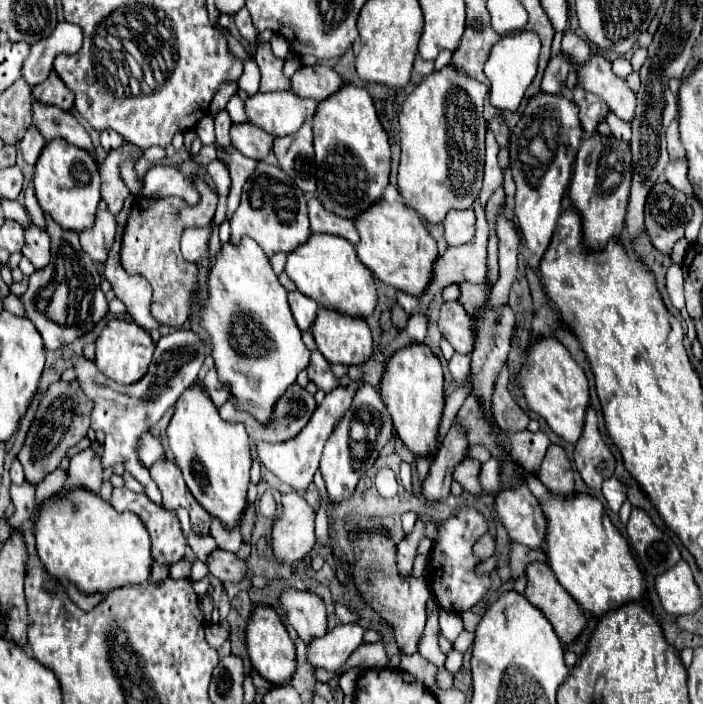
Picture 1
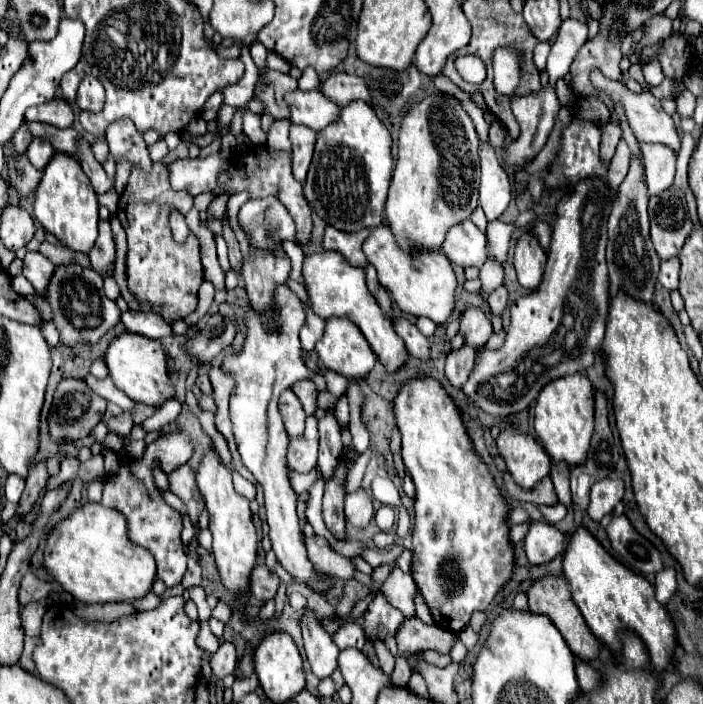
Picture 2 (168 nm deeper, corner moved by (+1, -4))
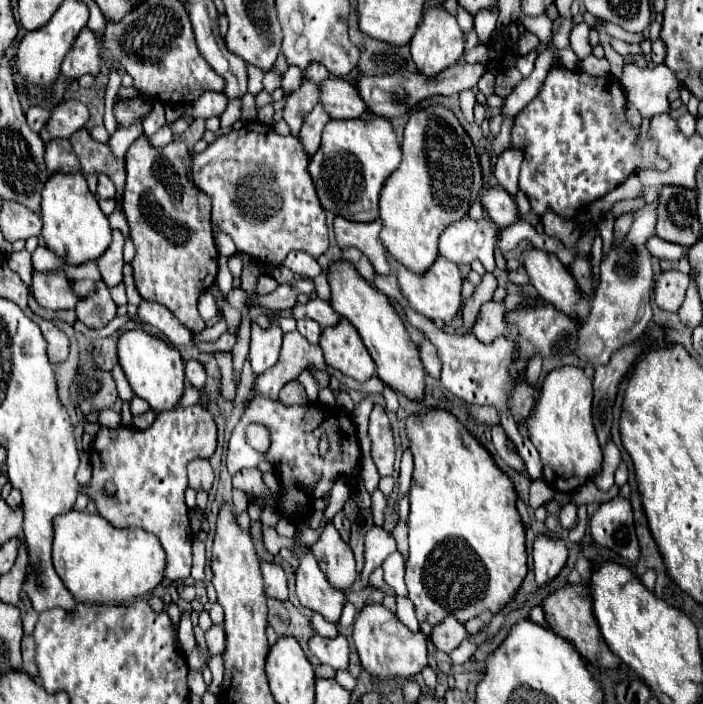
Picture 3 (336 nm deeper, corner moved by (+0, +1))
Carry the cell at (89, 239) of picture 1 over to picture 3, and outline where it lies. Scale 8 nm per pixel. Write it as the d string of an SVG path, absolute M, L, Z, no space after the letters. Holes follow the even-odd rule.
M113 229L113 239L111 245L107 247L107 251L97 259L99 271L101 271L101 279L105 281L105 285L115 287L123 281L123 233L119 229Z

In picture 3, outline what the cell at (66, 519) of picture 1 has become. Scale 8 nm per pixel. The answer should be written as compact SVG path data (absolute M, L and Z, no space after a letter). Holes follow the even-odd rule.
M69 511L53 521L53 565L65 587L83 603L129 603L149 595L163 579L165 553L157 537L143 529L117 529L105 517L87 511Z

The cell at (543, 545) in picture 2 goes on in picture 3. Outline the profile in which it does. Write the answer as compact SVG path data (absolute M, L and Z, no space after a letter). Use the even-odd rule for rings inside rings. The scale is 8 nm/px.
M541 533L533 543L533 559L535 559L535 579L539 585L543 585L563 569L567 561L567 547L561 539Z

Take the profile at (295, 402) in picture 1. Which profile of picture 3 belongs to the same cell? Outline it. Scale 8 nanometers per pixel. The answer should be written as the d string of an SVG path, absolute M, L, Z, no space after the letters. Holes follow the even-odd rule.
M289 381L283 389L281 389L281 403L291 407L291 405L307 405L307 397L305 397L305 389L299 381Z

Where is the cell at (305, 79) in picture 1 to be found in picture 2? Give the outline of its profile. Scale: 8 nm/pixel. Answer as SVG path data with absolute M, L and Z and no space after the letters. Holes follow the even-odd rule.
M332 74L326 82L320 84L320 90L334 102L338 102L340 106L346 106L354 100L364 100L370 102L370 88L368 84L358 78L358 76L350 76L350 74Z

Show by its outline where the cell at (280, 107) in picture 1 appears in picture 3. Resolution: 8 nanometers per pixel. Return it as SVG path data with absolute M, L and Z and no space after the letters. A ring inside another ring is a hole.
M337 77L321 81L317 95L319 95L317 101L323 105L331 119L355 119L367 111L357 89L349 81Z

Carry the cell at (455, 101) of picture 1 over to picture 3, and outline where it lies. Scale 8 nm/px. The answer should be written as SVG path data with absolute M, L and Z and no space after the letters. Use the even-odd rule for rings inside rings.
M431 105L419 109L409 117L403 133L401 151L403 151L403 161L385 181L379 197L379 209L381 209L379 217L383 221L381 241L389 251L389 255L399 259L399 263L403 263L407 269L415 273L425 273L431 267L431 263L437 259L439 235L443 233L447 223L465 217L469 207L479 199L483 185L481 165L471 137L467 135L455 113L443 105Z

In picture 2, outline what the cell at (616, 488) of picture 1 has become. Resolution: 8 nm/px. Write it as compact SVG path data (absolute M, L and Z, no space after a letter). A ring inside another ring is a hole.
M604 478L602 482L596 482L590 490L588 516L598 522L604 514L612 512L612 508L622 500L622 496L624 482L620 478Z

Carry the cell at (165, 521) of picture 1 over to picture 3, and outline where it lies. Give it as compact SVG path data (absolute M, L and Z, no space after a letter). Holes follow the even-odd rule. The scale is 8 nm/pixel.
M193 405L187 409L173 409L161 411L153 425L145 431L139 429L107 429L99 427L97 439L91 445L91 465L93 465L93 479L87 493L95 499L99 515L105 517L115 527L139 527L147 533L153 533L167 555L165 577L169 581L181 581L191 575L191 543L193 533L189 527L189 509L185 505L185 489L187 489L187 463L197 457L211 457L217 443L217 427L213 415L203 405ZM111 481L117 491L113 495L105 493L105 483Z

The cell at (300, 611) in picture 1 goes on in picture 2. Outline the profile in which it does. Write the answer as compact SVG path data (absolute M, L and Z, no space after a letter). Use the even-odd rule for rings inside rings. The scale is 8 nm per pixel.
M310 610L302 618L302 636L304 636L304 650L312 666L312 672L318 678L330 676L338 666L340 650Z

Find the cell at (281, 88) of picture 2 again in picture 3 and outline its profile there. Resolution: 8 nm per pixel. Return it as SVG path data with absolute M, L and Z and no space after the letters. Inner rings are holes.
M301 79L301 85L297 91L285 95L285 107L283 107L283 119L291 127L291 135L299 135L303 117L315 107L315 85L307 79Z

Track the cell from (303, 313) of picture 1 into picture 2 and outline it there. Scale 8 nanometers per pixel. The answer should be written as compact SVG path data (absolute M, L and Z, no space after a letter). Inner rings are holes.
M312 310L308 312L308 320L300 332L300 340L302 340L302 348L312 352L314 350L314 344L322 338L324 334L324 320L318 318Z

